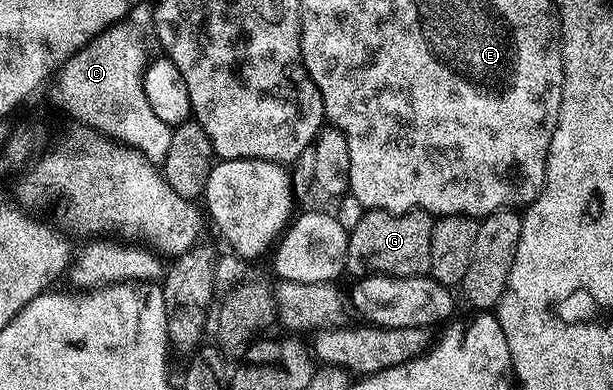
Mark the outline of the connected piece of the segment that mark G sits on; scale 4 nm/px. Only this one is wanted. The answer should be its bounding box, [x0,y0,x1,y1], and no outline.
[346,210,435,278]

